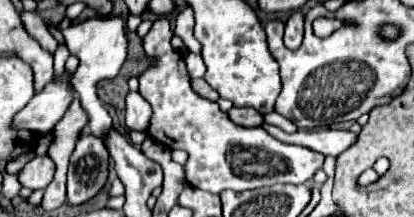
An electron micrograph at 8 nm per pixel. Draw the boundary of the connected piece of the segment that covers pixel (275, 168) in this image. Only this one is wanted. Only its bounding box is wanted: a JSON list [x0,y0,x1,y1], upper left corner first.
[138,18,324,194]

